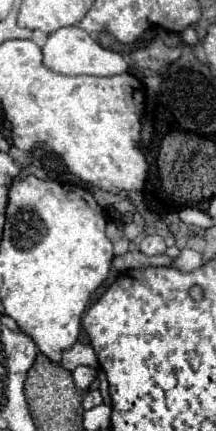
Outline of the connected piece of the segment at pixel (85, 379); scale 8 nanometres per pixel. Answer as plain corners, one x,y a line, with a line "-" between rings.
81,365
81,367
77,367
77,369
73,371
75,385
77,385
81,391
85,391
85,389
95,381
95,375
97,375
97,371
95,371
93,367
85,367
85,365

